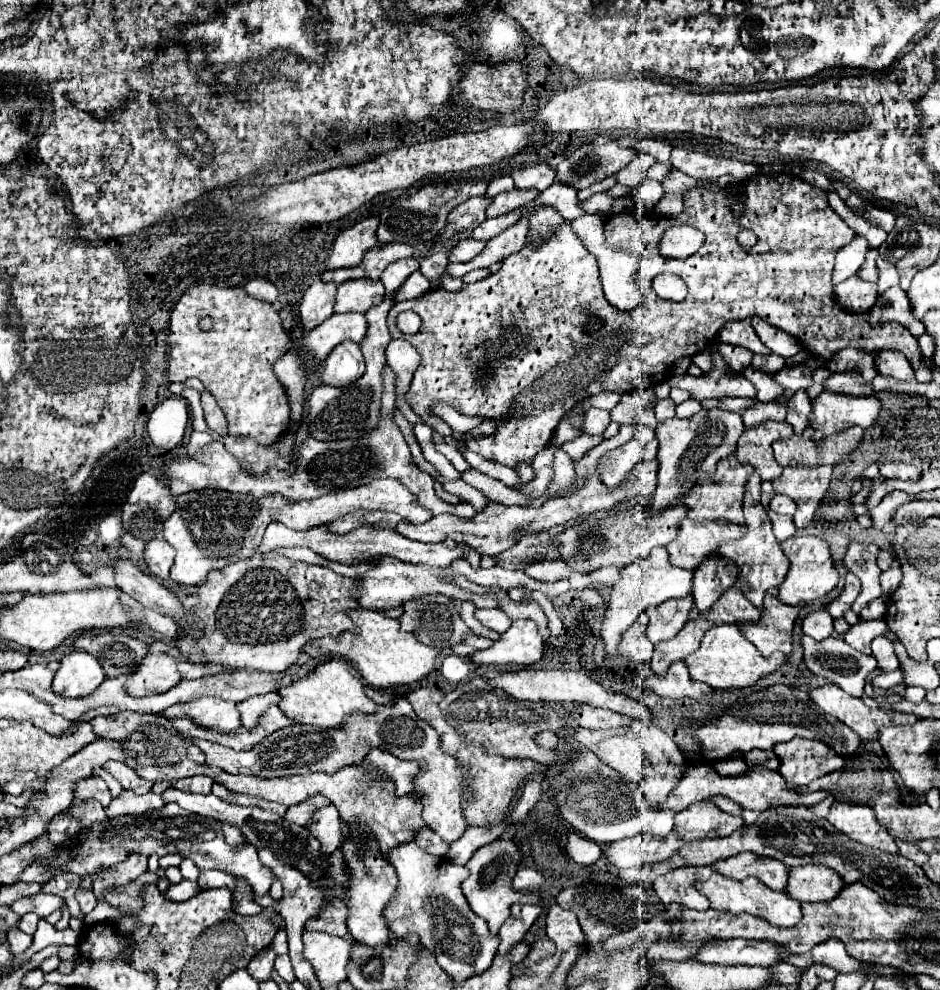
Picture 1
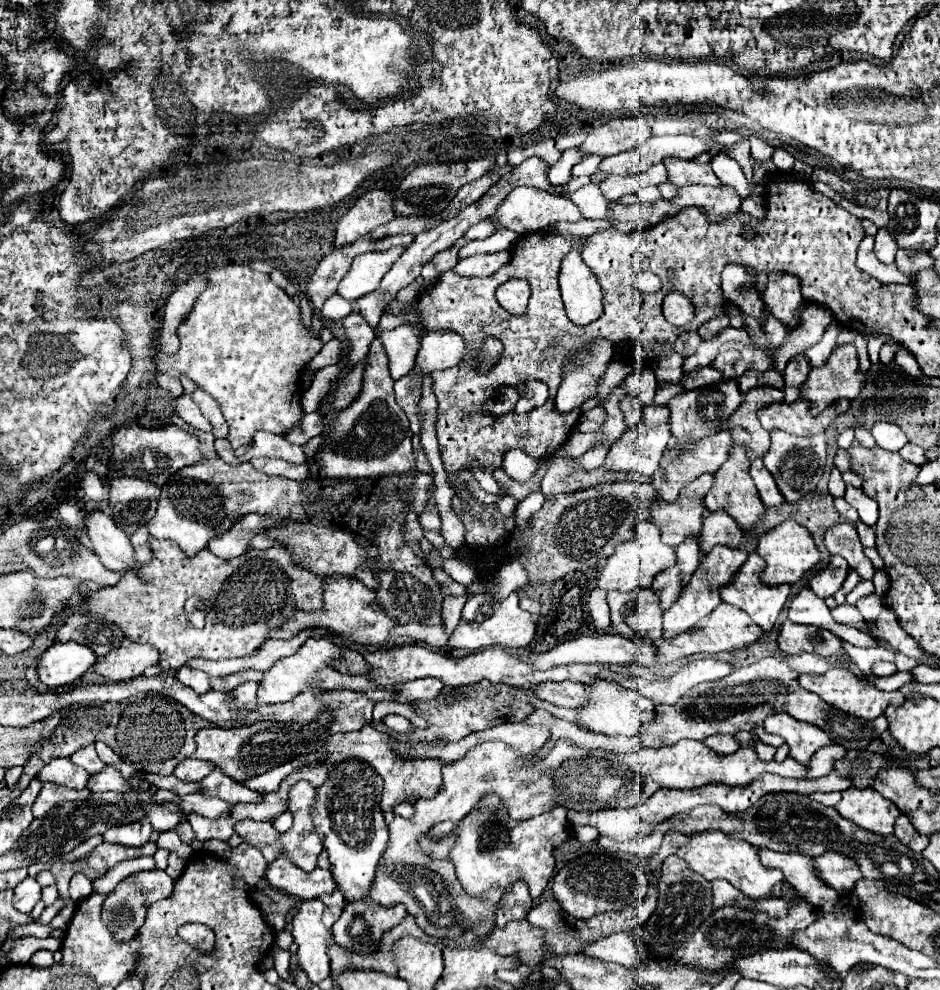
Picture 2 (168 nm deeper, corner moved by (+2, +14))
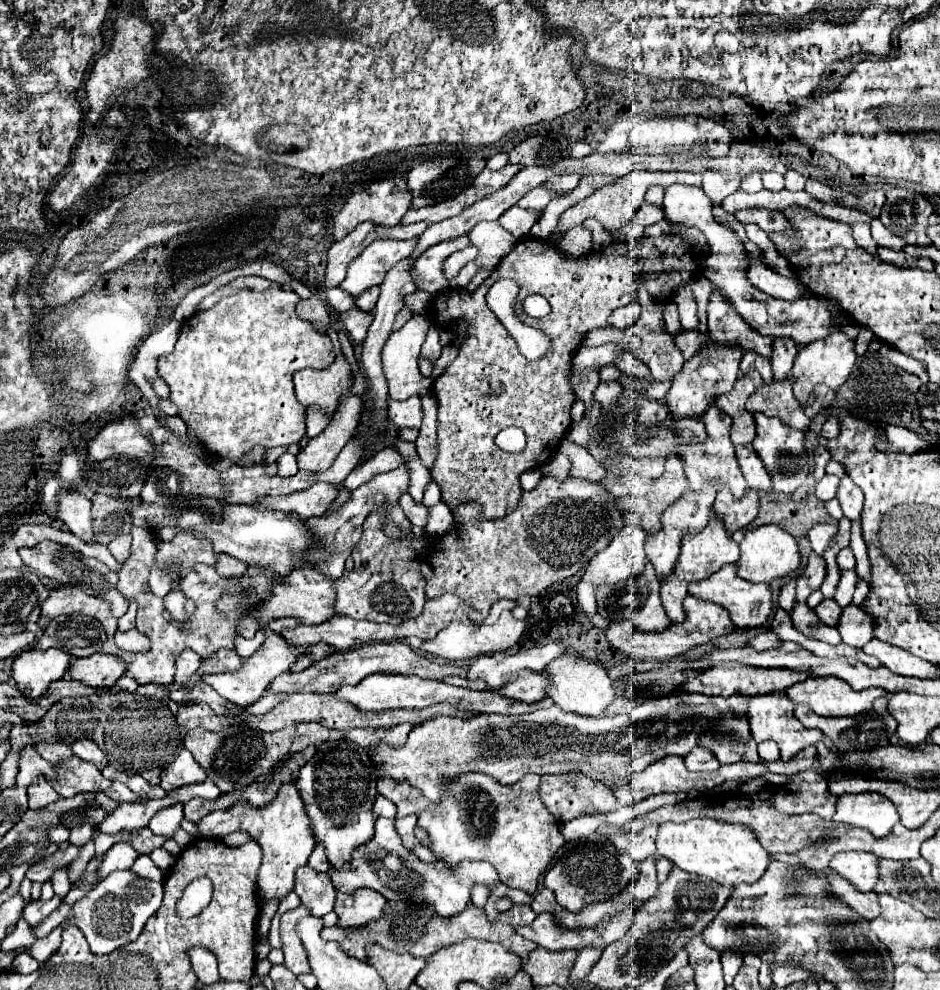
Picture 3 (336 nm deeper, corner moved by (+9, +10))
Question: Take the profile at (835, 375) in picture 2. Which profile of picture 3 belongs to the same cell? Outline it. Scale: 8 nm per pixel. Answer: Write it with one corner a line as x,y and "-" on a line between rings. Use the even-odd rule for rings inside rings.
833,325
831,333
823,339
817,339
813,343
807,343
803,347
799,347
799,353
795,357
795,365
793,365
793,377
795,379
809,379
813,385
815,383
825,383
831,389
839,389
839,385
843,385
855,365
855,343
843,333
841,325

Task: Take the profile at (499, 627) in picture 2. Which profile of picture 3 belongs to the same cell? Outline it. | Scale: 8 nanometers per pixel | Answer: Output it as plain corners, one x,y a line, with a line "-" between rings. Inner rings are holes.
503,611
499,621
493,623
493,625
479,625
479,627
473,627
473,623
461,623
461,621
455,621
453,625
449,625
447,629
443,629
435,639
429,639
429,641
423,641
421,643
421,651
423,653
431,653
435,657
443,657
443,659
449,659
449,661
461,661
461,659
473,659
477,655
485,655
485,653
495,653
495,651
505,651
509,647
513,647
519,637
523,635
525,631
525,623
515,619
511,615
511,611

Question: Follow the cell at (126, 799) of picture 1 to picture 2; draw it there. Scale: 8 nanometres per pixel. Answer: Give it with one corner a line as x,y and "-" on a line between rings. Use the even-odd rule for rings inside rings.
106,767
102,773
92,775
92,785
88,787
92,793
104,793
104,791
116,791
116,793
126,793
132,789
130,781
120,775
114,767

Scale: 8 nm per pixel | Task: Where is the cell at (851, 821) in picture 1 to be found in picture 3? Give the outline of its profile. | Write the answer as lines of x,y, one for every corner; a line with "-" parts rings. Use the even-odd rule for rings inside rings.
845,793
839,797
833,815
833,823
867,827
875,837
889,835
897,821
897,809
881,793

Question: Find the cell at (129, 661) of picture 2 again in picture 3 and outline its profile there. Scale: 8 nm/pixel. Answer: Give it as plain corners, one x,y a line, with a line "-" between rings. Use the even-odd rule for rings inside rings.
93,653
89,657
77,657
69,665
69,677
85,683
93,689
109,689
125,673
125,663
119,657

